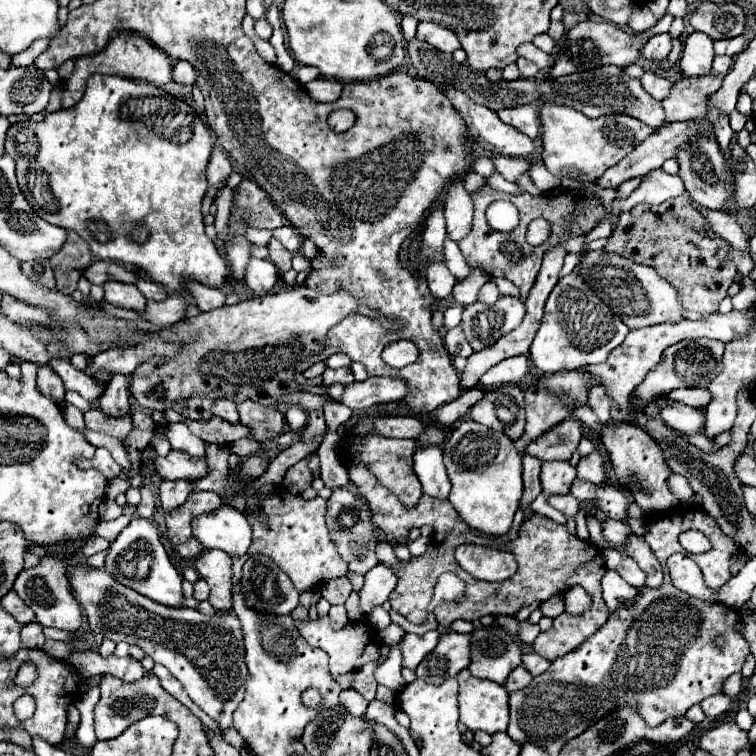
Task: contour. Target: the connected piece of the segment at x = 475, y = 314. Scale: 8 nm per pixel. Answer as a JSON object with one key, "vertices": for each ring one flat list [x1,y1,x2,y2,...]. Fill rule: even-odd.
{"vertices":[[501,296,491,306,483,302,465,306,461,328,469,344,477,352,497,342,501,336,509,334,513,328,517,328,523,316,525,316,525,304,519,298]]}

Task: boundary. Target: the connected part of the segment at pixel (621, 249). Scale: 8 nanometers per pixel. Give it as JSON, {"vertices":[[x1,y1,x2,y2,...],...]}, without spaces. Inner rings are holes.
{"vertices":[[689,194,665,200,659,206,637,204,633,210,621,214,619,226,609,236,605,250,655,268,659,276,677,288,683,306,697,314,717,312,737,274,735,266,729,266,729,244,713,234,707,220,691,208],[699,228,705,228,707,234,699,234]]}

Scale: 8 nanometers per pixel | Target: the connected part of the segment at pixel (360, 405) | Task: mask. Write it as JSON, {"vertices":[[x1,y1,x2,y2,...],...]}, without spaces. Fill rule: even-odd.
{"vertices":[[367,378,365,382,353,382,345,386,345,392,339,402,347,404,353,410,365,412,377,404,389,404,403,400,407,394,407,386,403,380,397,378]]}

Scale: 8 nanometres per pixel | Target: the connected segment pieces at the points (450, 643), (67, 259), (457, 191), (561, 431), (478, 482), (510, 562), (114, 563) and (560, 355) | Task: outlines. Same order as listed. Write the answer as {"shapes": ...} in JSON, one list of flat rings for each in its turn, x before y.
{"shapes":[[[443,634,433,654,427,654,427,658,423,658,423,662,417,666,417,678,423,678,431,684,441,684,447,680,447,676,457,676,471,662,469,640,469,634]],[[71,230,65,246,49,262,57,280,55,288,63,294,73,294,83,270,93,262,93,256,87,242]],[[459,178,459,182,451,182,451,186,445,192,445,218,447,234,451,236,451,240,459,242,471,232,473,202,463,186,463,178]],[[567,418,565,422,557,424,549,432,545,432,541,438,533,440,527,446,527,454,539,458,541,462,545,460,561,460,567,462,571,460,573,452,577,450,577,444,583,436,583,426,575,418]],[[463,420,451,430,443,446,443,456,447,476,453,486,449,502,459,518,463,518,463,522,475,530,497,536,507,534,523,494,521,456,517,454,513,442,501,432,491,432,483,424]],[[475,544,459,546,455,558,465,572,469,572,477,580,487,580,487,582,507,580,517,570,517,562,509,552]],[[133,518,127,528,119,532,119,536,111,542,105,558,105,570,111,574,117,582,121,582,127,588,137,590,139,594,167,604,167,606,183,606,183,592,181,592,181,576,175,570,175,566,169,562,169,556,159,540,157,528,151,524,151,520]],[[571,272,555,284,545,304,545,316,529,354,535,368,543,374,579,370,589,364,605,362,607,354,617,348,627,334,629,328,623,324,623,320,593,294,593,290,579,278,577,272]]]}

